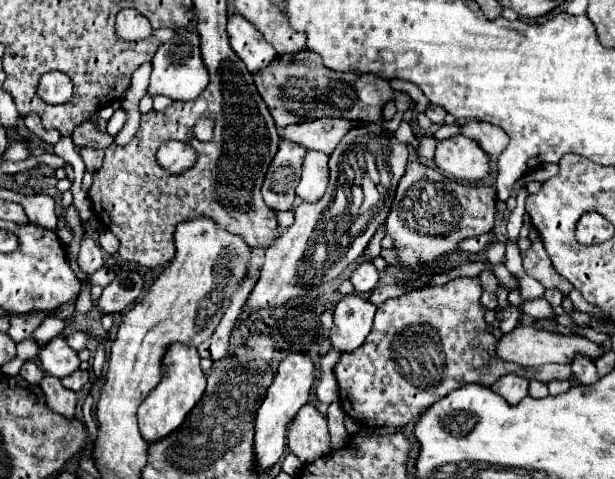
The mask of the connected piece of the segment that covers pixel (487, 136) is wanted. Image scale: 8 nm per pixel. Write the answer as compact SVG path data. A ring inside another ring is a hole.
M465 122L461 126L461 134L473 138L491 160L497 160L499 152L503 152L505 144L509 142L509 136L505 136L501 128L487 122Z

